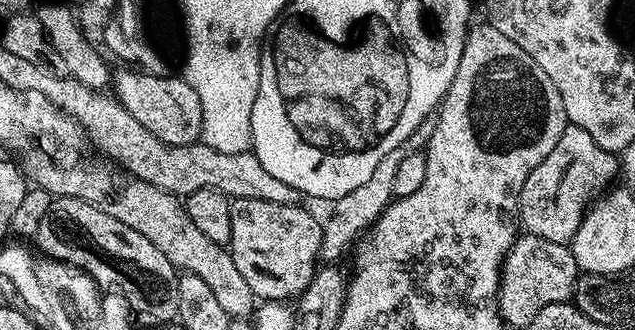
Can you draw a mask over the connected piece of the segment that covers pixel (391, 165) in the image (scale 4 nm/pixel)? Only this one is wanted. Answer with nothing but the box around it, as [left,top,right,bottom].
[320,122,432,262]

